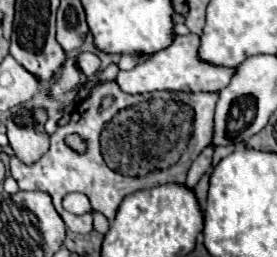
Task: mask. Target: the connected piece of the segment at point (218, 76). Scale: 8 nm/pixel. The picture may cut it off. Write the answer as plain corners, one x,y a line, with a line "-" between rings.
186,34
186,36
174,36
172,44
160,52
156,52
150,60
144,64
138,64
136,68
124,72
118,72
118,86
126,94
144,94
144,92
154,92
154,90
180,90
180,92
220,92
224,90
232,76
236,74
236,68
228,66
214,66
198,58
198,46
200,38
196,34

